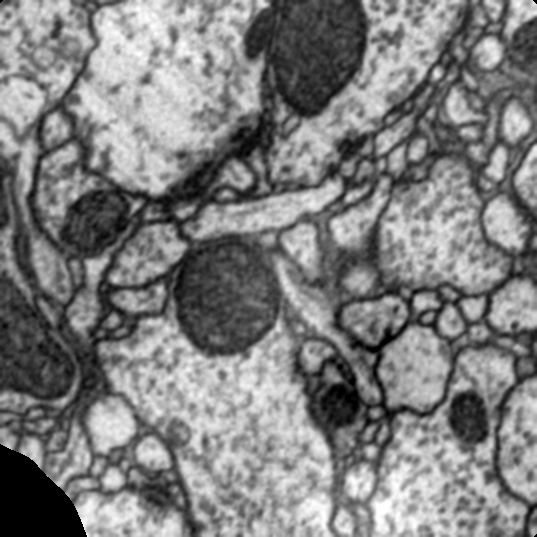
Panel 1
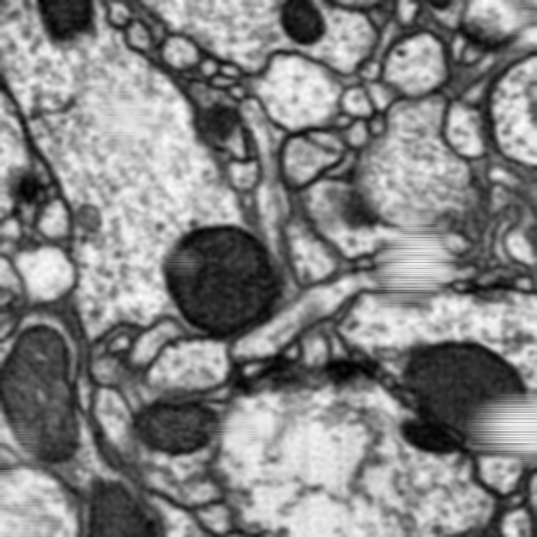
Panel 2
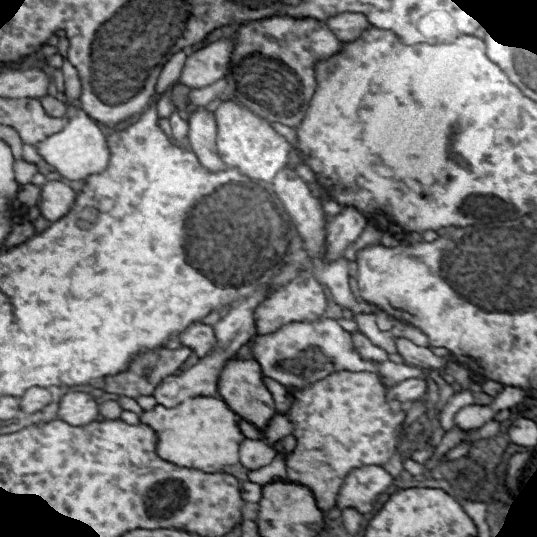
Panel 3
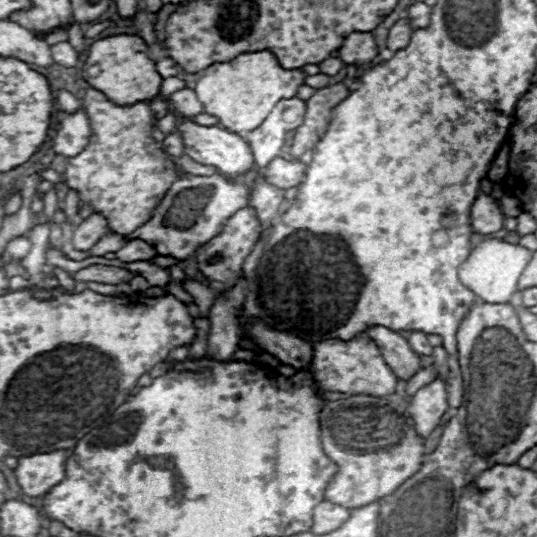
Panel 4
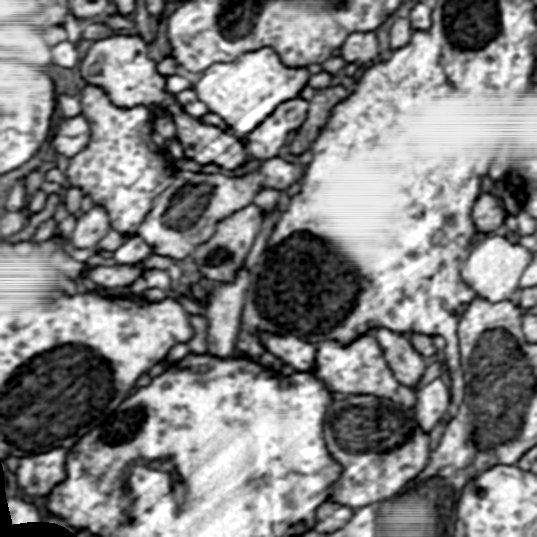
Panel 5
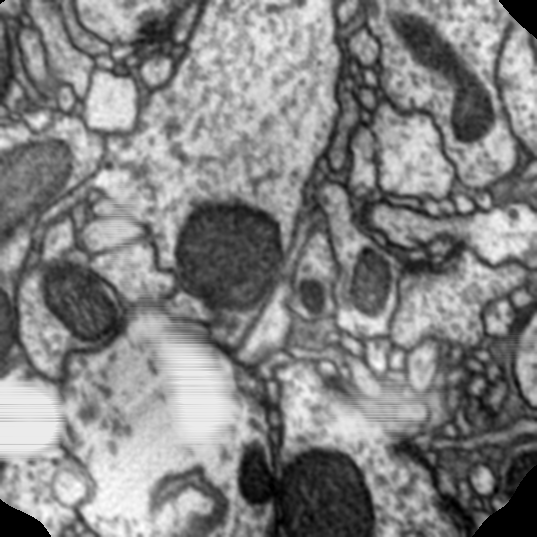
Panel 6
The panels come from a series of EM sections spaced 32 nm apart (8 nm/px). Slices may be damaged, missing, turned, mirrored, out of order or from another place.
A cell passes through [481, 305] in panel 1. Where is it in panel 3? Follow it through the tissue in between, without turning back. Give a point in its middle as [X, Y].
[275, 470]

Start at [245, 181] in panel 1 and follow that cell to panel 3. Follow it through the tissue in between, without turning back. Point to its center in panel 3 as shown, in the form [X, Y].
[342, 229]

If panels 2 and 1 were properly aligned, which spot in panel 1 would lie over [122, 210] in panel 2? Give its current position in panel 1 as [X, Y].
[207, 414]

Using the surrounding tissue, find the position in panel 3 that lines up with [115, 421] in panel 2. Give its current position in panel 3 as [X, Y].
[215, 59]

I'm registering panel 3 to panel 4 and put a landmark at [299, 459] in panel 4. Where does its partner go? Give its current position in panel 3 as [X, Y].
[339, 89]

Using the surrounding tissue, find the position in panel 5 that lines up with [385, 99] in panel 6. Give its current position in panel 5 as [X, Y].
[309, 67]

